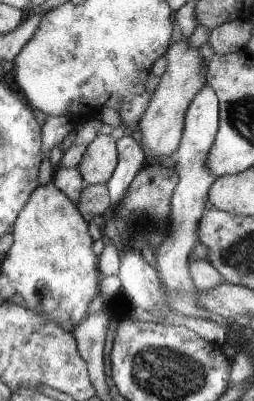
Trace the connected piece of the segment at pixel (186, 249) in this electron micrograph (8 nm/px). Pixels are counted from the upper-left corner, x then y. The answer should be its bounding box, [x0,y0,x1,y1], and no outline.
[155,84,220,321]

